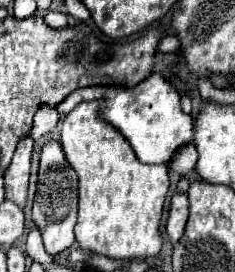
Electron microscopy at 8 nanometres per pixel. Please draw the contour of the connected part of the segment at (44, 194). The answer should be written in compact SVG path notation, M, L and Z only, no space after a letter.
M48 142L40 154L40 172L38 172L38 192L32 206L32 222L40 230L44 248L48 254L56 256L68 250L74 242L74 224L78 212L78 176L68 166L60 142Z

